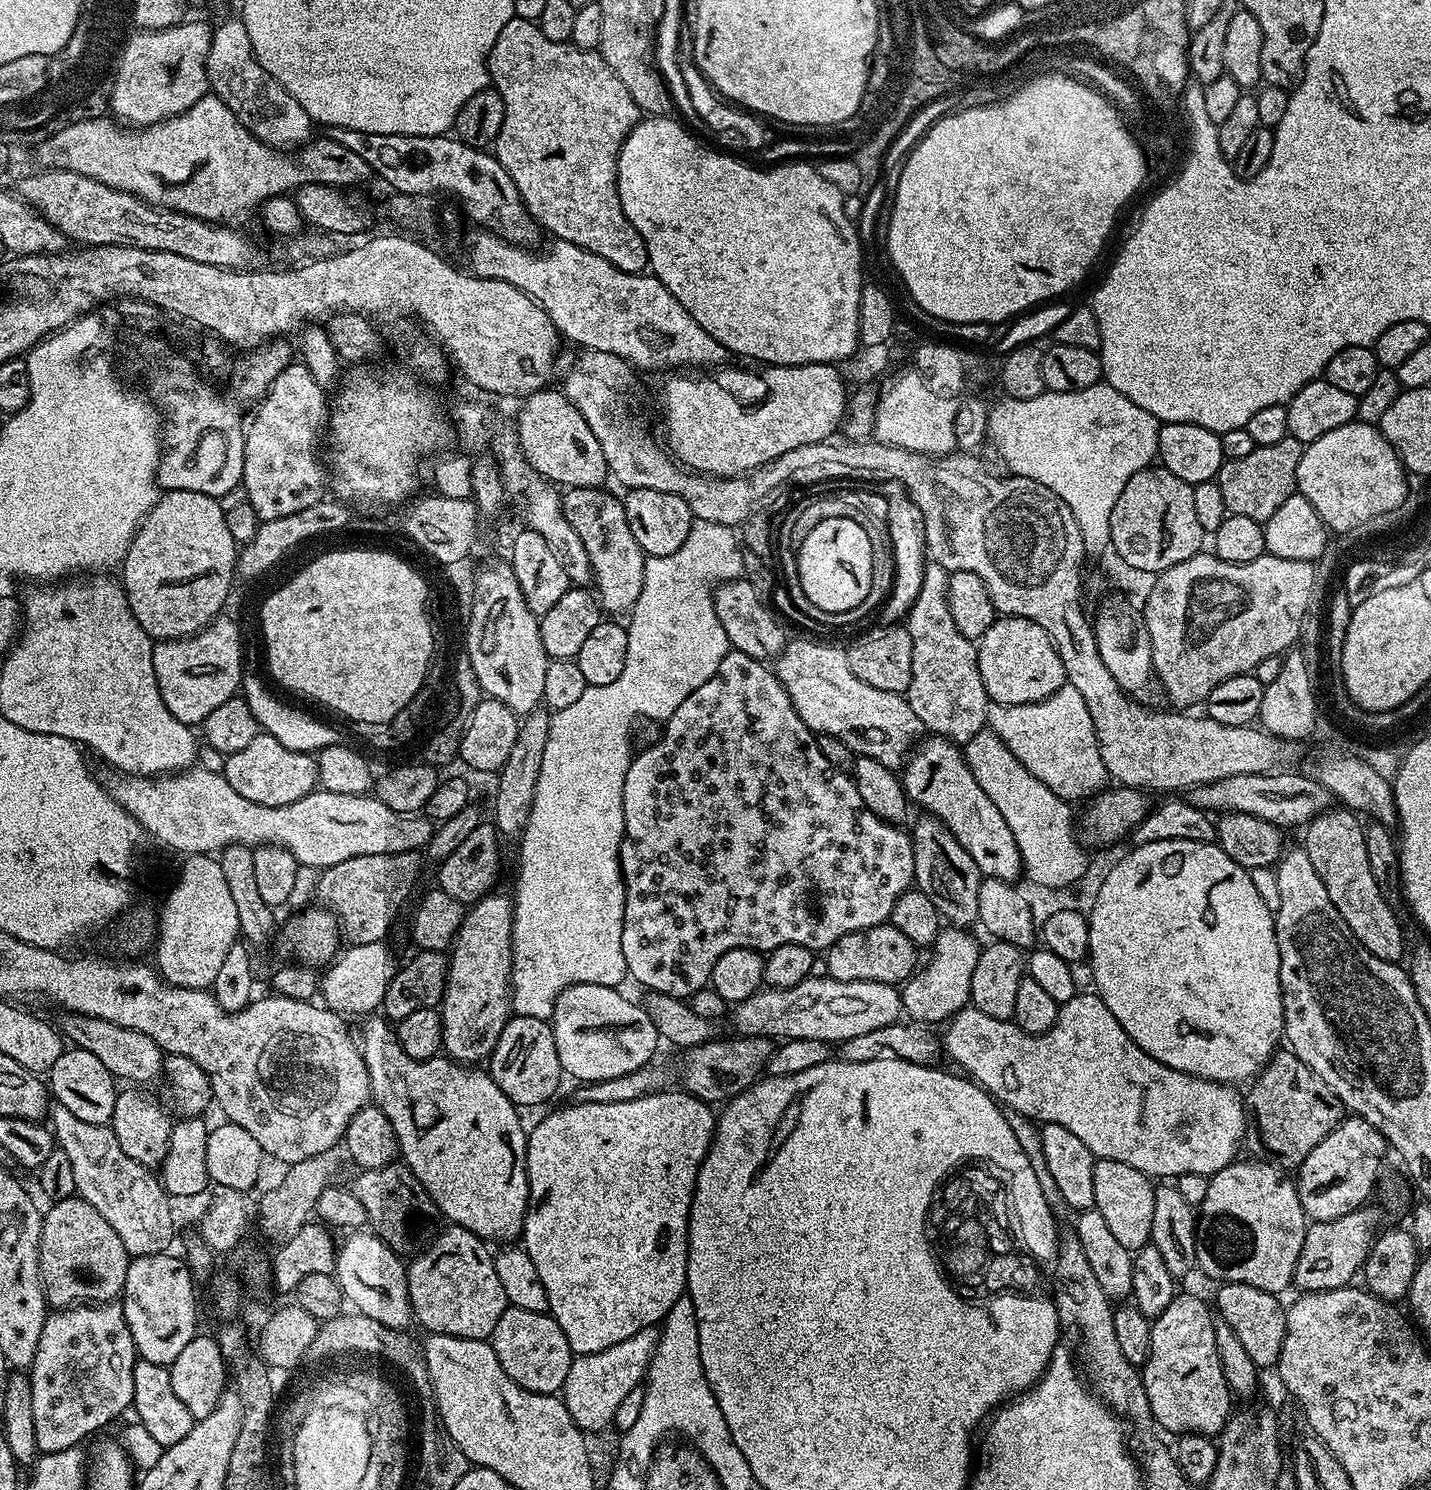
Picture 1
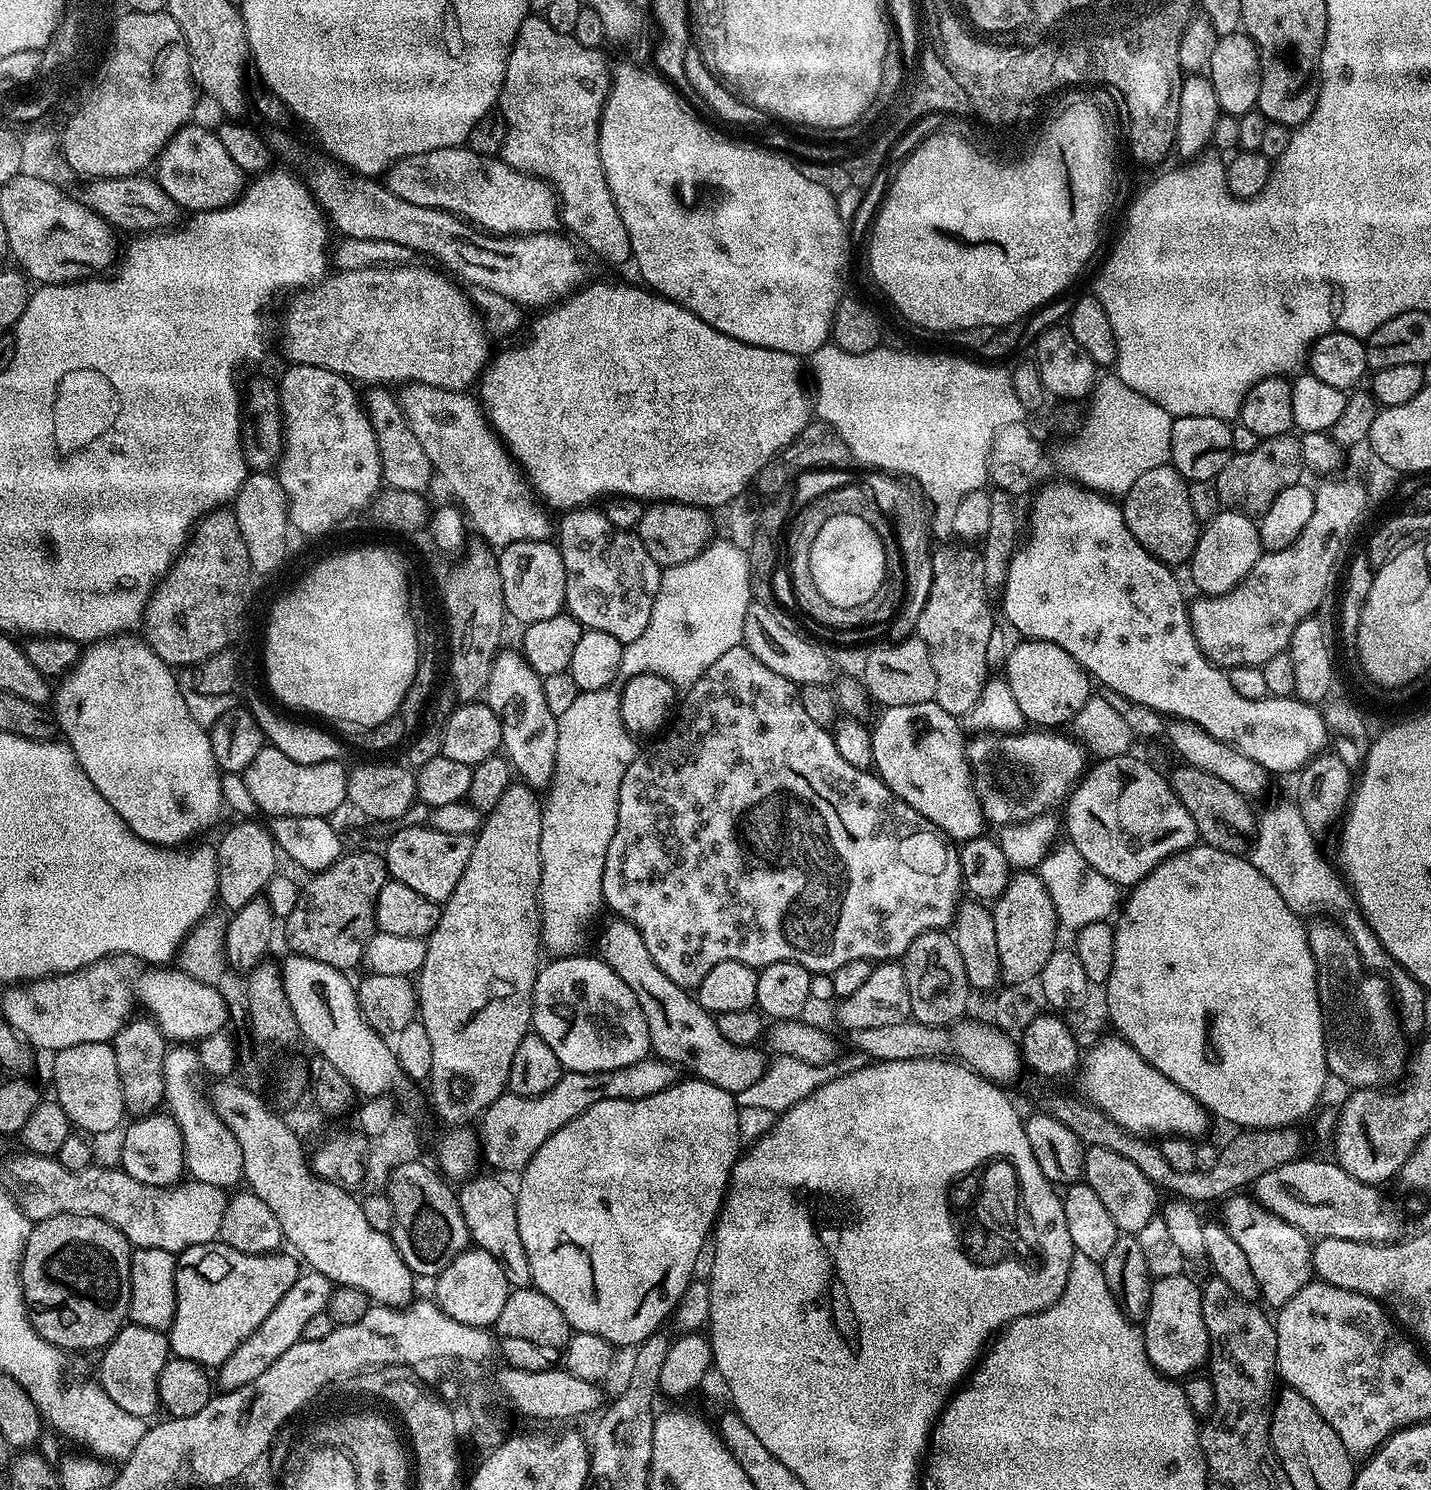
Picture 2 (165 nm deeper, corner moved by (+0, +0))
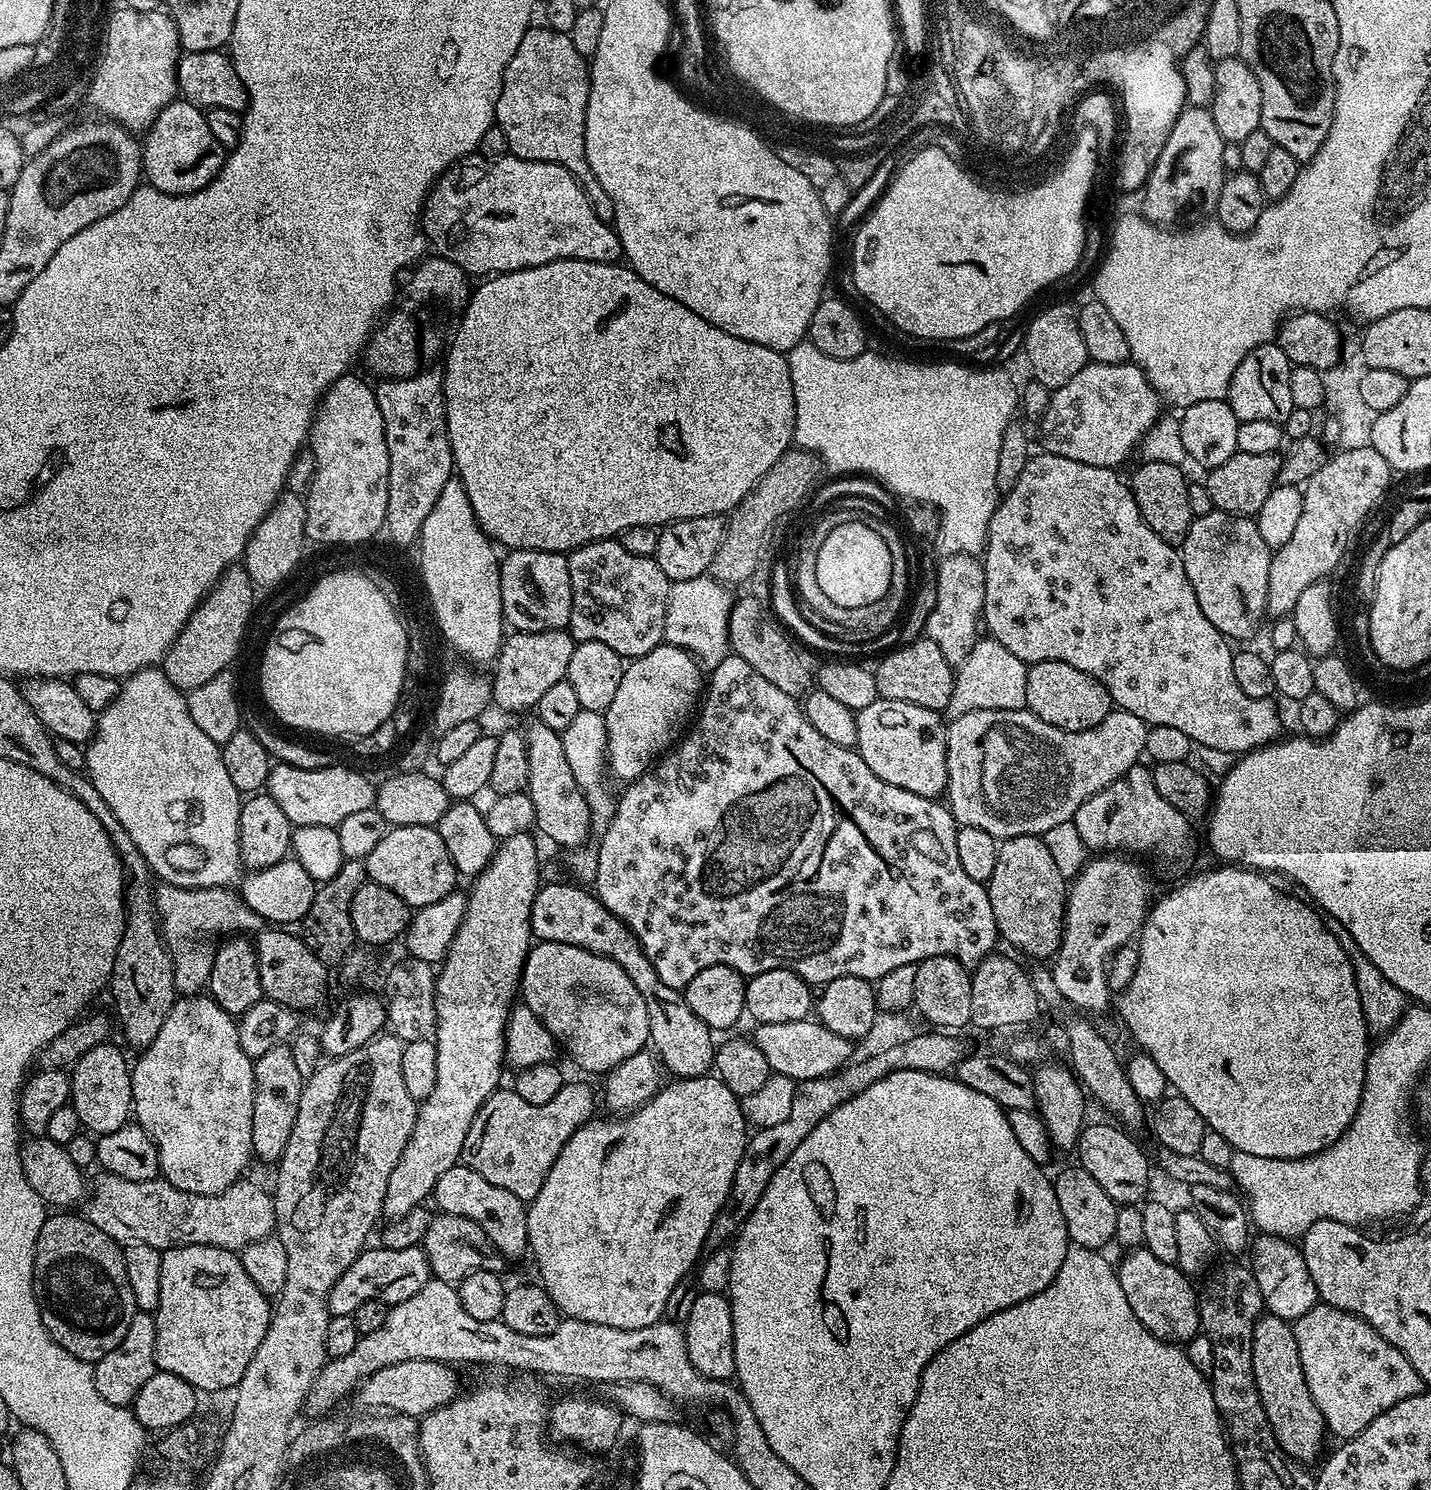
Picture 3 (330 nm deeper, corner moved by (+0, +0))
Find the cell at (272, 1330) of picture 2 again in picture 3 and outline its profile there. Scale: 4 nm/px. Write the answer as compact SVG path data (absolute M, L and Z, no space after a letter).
M383 1246L365 1247L354 1262L340 1275L338 1282L328 1295L328 1310L332 1316L351 1316L362 1306L362 1302L382 1302L386 1305L394 1305L398 1302L406 1302L406 1298L414 1298L422 1286L432 1276L432 1267L423 1247L417 1246L406 1250L390 1250Z

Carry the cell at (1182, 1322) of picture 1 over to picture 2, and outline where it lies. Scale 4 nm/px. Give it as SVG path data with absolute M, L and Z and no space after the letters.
M1181 1274L1159 1277L1152 1285L1150 1306L1142 1321L1142 1335L1150 1362L1160 1375L1167 1378L1191 1377L1208 1363L1208 1335L1202 1318L1201 1285L1195 1282L1191 1275Z

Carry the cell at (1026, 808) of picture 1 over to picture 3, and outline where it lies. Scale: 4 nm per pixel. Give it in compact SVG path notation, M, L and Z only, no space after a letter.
M991 638L977 639L976 645L966 656L966 662L962 662L955 669L950 702L946 709L947 715L955 718L974 710L1018 710L1025 707L1027 673L1028 665L1024 660L1015 654L1010 654L1010 650L1006 650L1006 646L1002 646L1002 642Z

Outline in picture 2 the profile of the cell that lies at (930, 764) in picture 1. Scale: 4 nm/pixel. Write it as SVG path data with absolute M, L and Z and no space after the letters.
M935 700L918 702L918 706L884 708L881 713L880 721L872 728L876 775L902 802L934 822L949 841L981 839L985 835L986 817L976 791L961 721L946 714Z

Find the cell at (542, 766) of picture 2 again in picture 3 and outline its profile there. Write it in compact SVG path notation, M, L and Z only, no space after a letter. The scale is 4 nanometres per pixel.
M538 718L533 719L533 724L529 728L525 727L523 733L530 758L530 778L526 791L534 802L535 827L540 828L539 835L561 844L567 850L587 845L588 827L593 826L594 819L580 785L574 778L574 770L570 770L570 762L566 762L563 735L550 730L550 726L546 726Z

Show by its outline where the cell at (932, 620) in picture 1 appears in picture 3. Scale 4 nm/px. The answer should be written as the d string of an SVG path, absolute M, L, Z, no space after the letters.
M946 556L936 568L936 597L934 610L926 622L924 631L927 639L938 642L946 662L958 666L966 662L966 656L976 645L978 633L982 628L984 599L986 598L986 578L984 565L976 556Z

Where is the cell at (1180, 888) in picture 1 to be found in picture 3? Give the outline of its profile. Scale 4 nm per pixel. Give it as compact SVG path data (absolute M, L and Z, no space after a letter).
M1243 866L1216 867L1220 868L1212 868L1209 872L1200 872L1197 876L1192 876L1189 880L1182 881L1173 892L1166 893L1160 901L1157 899L1151 905L1148 915L1144 918L1144 927L1138 933L1138 947L1140 950L1138 970L1134 970L1134 978L1130 978L1130 986L1126 986L1126 990L1119 993L1118 996L1118 1000L1120 1000L1120 1020L1128 1027L1129 1034L1140 1043L1139 1051L1143 1055L1150 1057L1154 1062L1154 1066L1158 1066L1158 1070L1162 1070L1162 1074L1168 1079L1169 1085L1174 1089L1175 1095L1186 1098L1186 1101L1190 1102L1198 1110L1207 1127L1213 1132L1222 1134L1222 1138L1226 1138L1226 1142L1230 1142L1233 1150L1245 1152L1246 1154L1258 1154L1261 1158L1278 1158L1279 1160L1297 1160L1298 1158L1313 1156L1322 1150L1326 1150L1338 1138L1342 1138L1342 1134L1350 1126L1350 1122L1358 1110L1360 1099L1362 1098L1362 1090L1364 1089L1366 1062L1370 1051L1370 1041L1368 1042L1370 1031L1367 1020L1363 1016L1362 1002L1359 1001L1358 986L1355 984L1355 970L1352 968L1352 957L1339 944L1333 929L1329 925L1324 925L1325 917L1307 899L1301 898L1299 900L1296 896L1287 896L1282 889L1275 888L1268 881L1271 879L1267 875L1251 868Z

